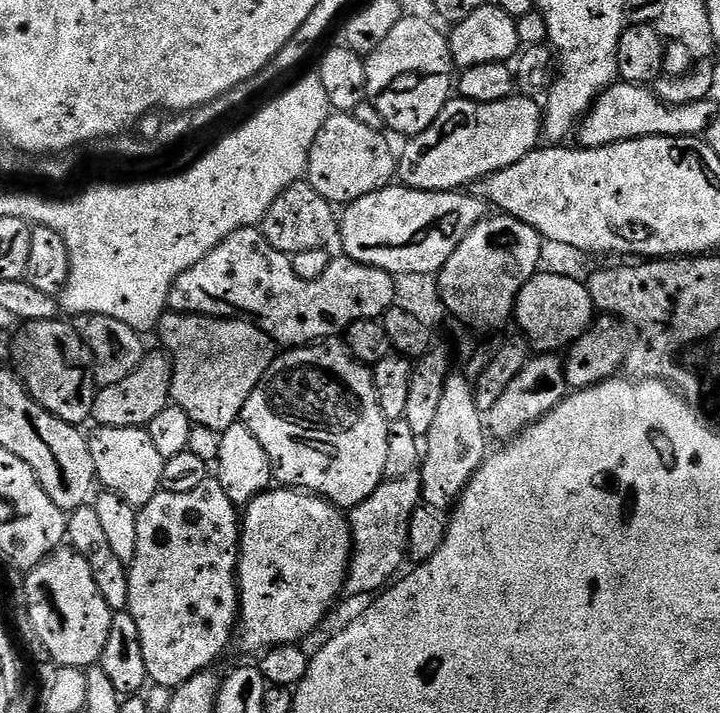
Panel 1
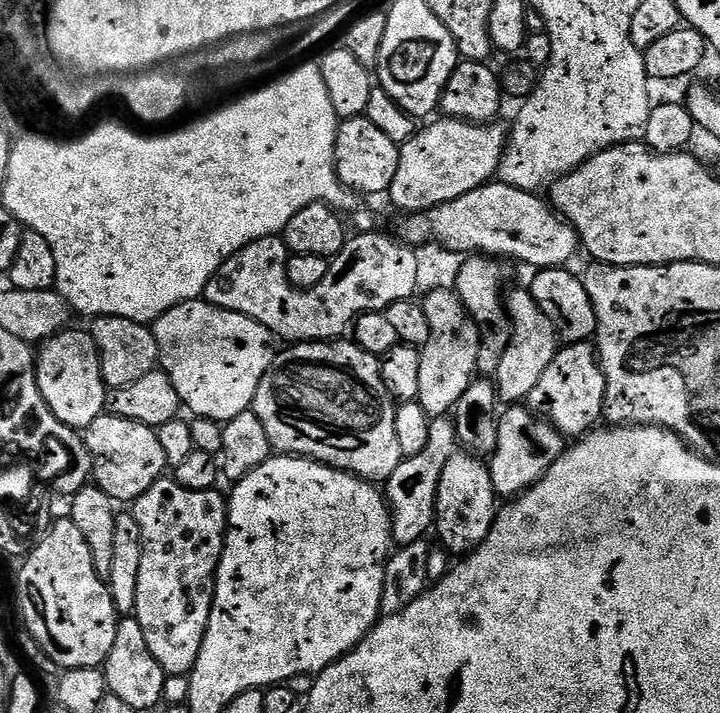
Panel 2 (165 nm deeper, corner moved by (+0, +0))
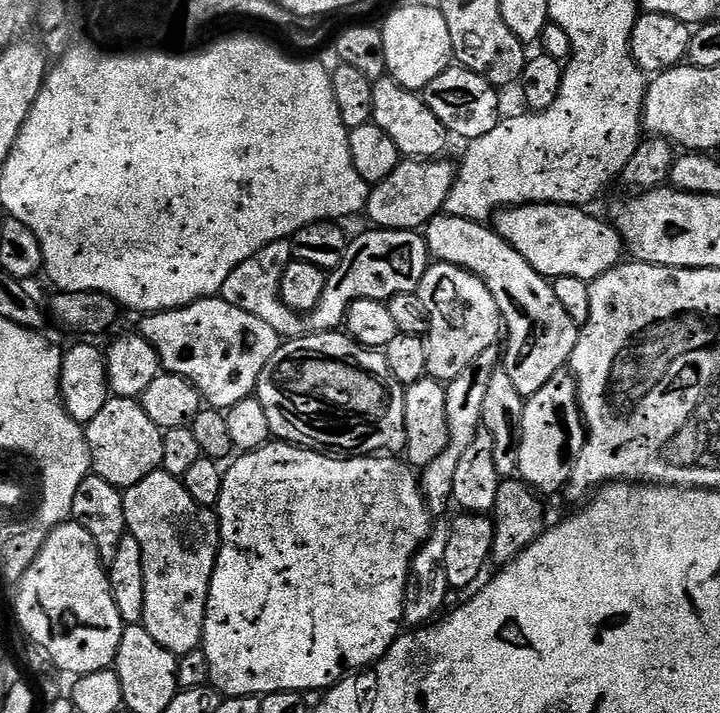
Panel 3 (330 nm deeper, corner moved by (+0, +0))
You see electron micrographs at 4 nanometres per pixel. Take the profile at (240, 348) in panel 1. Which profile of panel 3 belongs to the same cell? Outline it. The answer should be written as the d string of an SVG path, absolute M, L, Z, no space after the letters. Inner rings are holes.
M219 298L195 300L184 308L172 308L169 312L153 311L151 315L141 322L138 332L150 341L160 355L163 371L186 378L211 407L221 410L232 408L255 393L256 383L266 362L274 358L282 343L280 335L269 324L262 322L262 318L244 308L230 306L230 302Z

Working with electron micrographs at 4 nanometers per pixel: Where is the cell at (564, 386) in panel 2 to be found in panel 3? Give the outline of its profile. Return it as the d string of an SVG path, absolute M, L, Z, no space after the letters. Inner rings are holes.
M561 370L533 396L524 402L524 413L518 433L516 472L523 483L537 493L556 492L572 478L572 464L582 454L586 429L576 397L576 378L571 371Z

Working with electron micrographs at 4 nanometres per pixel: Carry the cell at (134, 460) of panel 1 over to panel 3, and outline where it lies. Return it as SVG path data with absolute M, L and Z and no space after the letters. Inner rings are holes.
M108 399L106 406L102 406L98 415L87 424L86 435L92 459L92 472L106 478L110 486L127 490L130 486L138 486L138 482L142 482L142 478L146 478L150 473L161 471L163 431L154 422L150 422L146 410L136 400Z

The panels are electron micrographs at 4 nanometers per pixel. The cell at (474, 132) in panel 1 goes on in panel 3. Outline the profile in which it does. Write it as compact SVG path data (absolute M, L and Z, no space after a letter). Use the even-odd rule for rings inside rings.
M409 159L402 162L395 170L388 175L384 181L375 185L369 191L366 205L366 216L373 220L375 227L380 230L389 228L407 228L409 230L423 229L424 225L443 209L444 199L448 196L448 191L452 189L454 179L454 168L448 164L432 164L436 162L421 162Z

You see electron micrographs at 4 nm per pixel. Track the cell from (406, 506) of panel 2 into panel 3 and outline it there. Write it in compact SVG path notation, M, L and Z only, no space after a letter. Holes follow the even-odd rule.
M499 347L488 348L476 358L473 364L466 366L458 378L447 381L444 393L446 394L446 426L448 427L448 445L434 462L425 465L419 473L420 491L424 493L424 502L432 514L444 514L452 504L454 490L454 473L458 470L458 461L462 458L462 450L472 445L477 432L481 429L482 398L486 398L486 386L494 369L501 363L502 352Z

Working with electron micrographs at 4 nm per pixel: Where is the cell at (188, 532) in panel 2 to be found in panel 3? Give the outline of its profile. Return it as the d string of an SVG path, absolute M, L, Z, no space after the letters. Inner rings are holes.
M163 470L150 473L146 478L142 478L142 482L138 482L138 486L130 486L124 492L124 513L126 514L127 535L138 538L138 546L142 546L142 574L146 582L143 626L150 634L150 638L154 638L154 642L158 642L158 646L166 646L166 650L173 652L176 657L190 654L190 650L201 647L204 638L204 619L208 609L210 582L216 569L216 559L220 553L220 522L217 513L213 509L204 508L198 502L194 502L194 498L190 498L190 494L185 490L181 477L171 476L169 472Z

